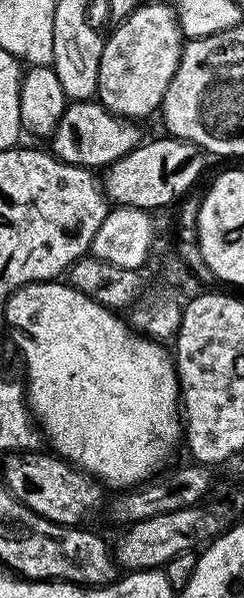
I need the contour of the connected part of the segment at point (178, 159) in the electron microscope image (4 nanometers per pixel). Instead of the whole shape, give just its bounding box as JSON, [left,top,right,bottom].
[102,136,205,212]

